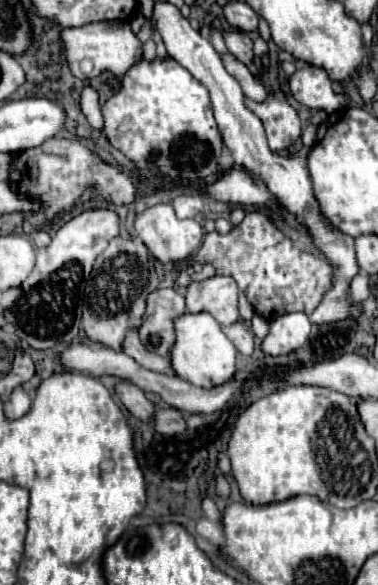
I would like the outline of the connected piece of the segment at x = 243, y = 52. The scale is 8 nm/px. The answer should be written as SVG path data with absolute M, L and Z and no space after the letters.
M225 32L225 44L229 48L229 52L243 64L253 64L255 60L255 54L253 54L253 40L245 34L245 32Z

